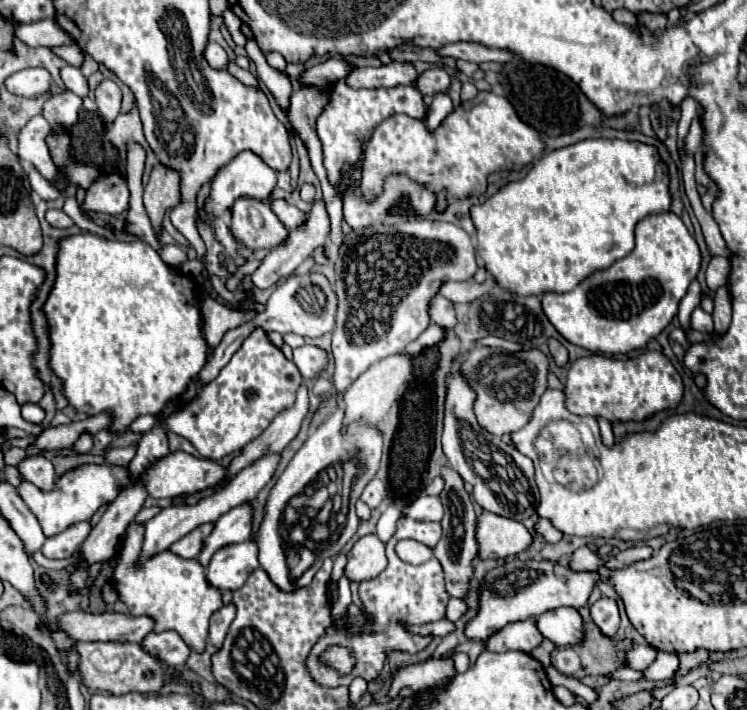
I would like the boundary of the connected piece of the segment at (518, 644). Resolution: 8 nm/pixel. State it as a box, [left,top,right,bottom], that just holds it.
[486,618,542,652]

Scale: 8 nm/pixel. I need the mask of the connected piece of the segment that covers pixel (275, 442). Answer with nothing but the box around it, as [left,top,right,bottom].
[228,384,310,478]

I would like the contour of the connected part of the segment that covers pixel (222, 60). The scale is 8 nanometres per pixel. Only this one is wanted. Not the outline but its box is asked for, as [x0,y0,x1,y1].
[204,42,228,70]

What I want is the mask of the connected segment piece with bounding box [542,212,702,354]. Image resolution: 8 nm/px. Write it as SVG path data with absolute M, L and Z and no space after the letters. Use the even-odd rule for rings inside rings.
M662 212L646 216L636 226L636 248L622 260L616 260L610 268L594 272L588 276L576 290L566 294L548 292L542 298L542 308L556 330L572 344L582 346L590 352L608 352L608 354L624 354L636 348L646 346L650 338L656 338L678 312L678 304L684 298L690 282L696 278L700 270L700 248L688 228L674 212Z

